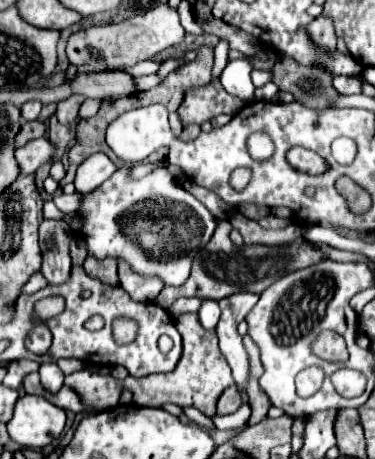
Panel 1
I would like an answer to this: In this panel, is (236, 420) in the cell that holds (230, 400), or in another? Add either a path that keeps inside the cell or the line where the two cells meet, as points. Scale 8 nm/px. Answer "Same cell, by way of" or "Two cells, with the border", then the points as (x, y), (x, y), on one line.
Two cells, with the border (232, 414), (235, 414), (242, 407), (243, 404), (243, 398), (240, 395), (240, 392), (238, 391), (238, 387)

